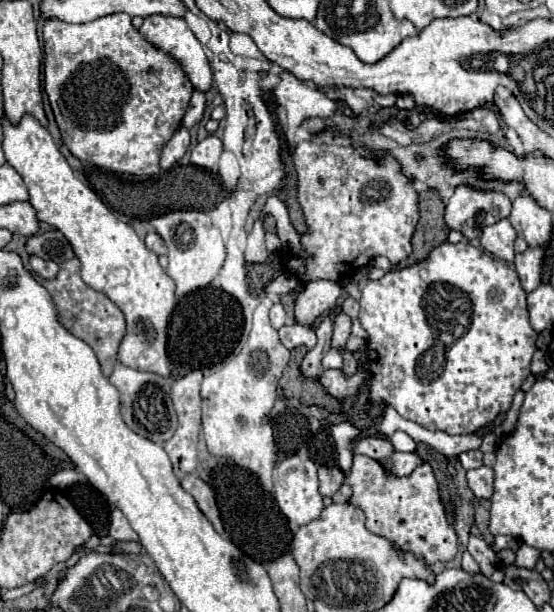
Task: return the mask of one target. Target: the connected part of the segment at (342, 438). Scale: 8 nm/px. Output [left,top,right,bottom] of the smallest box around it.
[330,421,362,473]

